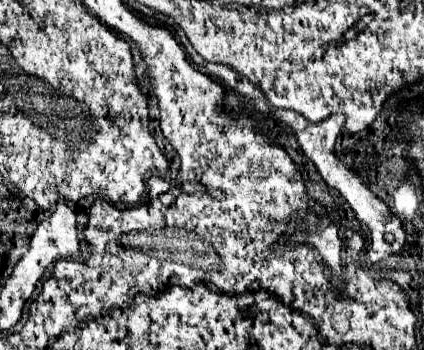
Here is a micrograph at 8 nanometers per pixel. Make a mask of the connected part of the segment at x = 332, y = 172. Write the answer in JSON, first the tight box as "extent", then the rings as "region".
{"extent":[301,116,405,262],"region":[[[329,116],[327,120],[319,122],[319,134],[309,134],[309,138],[305,138],[305,136],[301,138],[301,148],[307,154],[307,158],[315,162],[315,166],[317,166],[319,174],[323,176],[323,180],[327,182],[327,186],[339,190],[341,196],[353,208],[357,220],[369,226],[369,230],[371,230],[371,246],[369,246],[369,252],[367,254],[369,254],[369,260],[371,262],[379,262],[379,260],[383,260],[387,256],[393,256],[393,254],[401,252],[401,248],[405,244],[405,232],[401,228],[399,218],[389,212],[387,204],[383,200],[379,200],[369,190],[369,186],[359,178],[359,174],[355,170],[351,170],[347,164],[343,164],[335,156],[335,142],[337,142],[337,136],[339,136],[343,124],[345,124],[345,116]]]}

